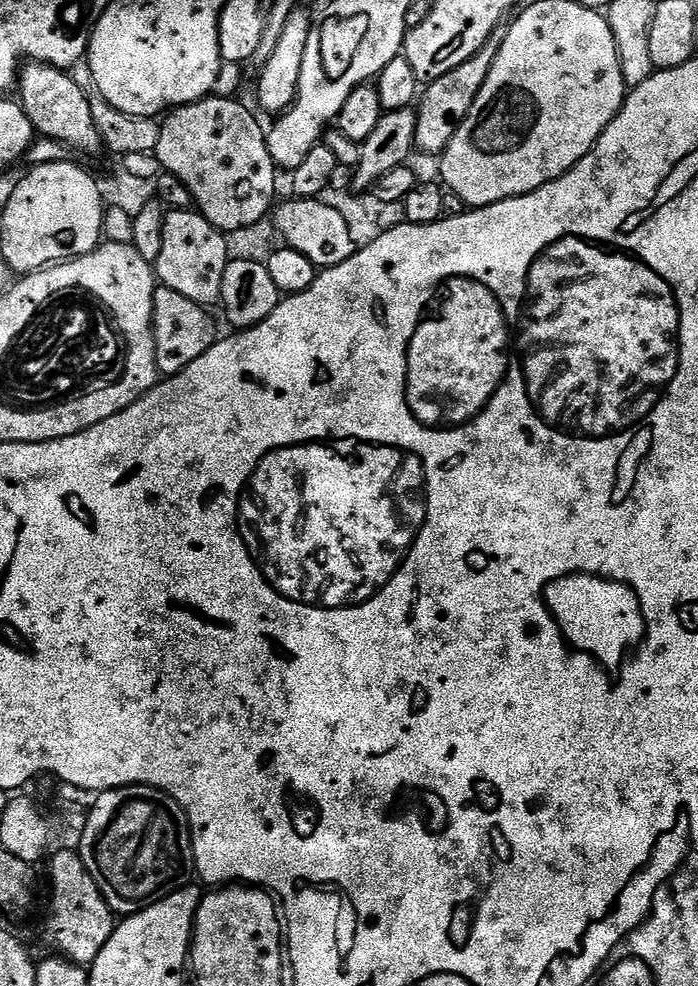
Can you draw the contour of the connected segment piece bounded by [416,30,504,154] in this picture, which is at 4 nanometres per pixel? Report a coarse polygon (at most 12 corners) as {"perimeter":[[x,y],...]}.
{"perimeter":[[503,41],[423,89],[416,148],[440,154],[478,98]]}

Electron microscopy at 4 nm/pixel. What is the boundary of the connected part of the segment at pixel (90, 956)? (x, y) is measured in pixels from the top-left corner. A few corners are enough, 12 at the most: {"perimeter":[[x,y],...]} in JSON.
{"perimeter":[[79,851],[51,853],[44,940],[91,966],[118,920]]}

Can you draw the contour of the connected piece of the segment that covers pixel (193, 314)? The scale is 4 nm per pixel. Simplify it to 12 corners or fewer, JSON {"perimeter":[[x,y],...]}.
{"perimeter":[[154,294],[156,371],[177,376],[216,344],[207,307]]}

